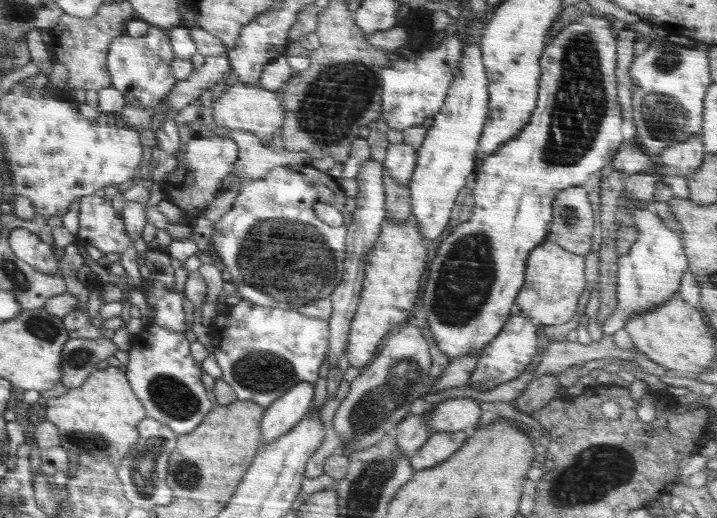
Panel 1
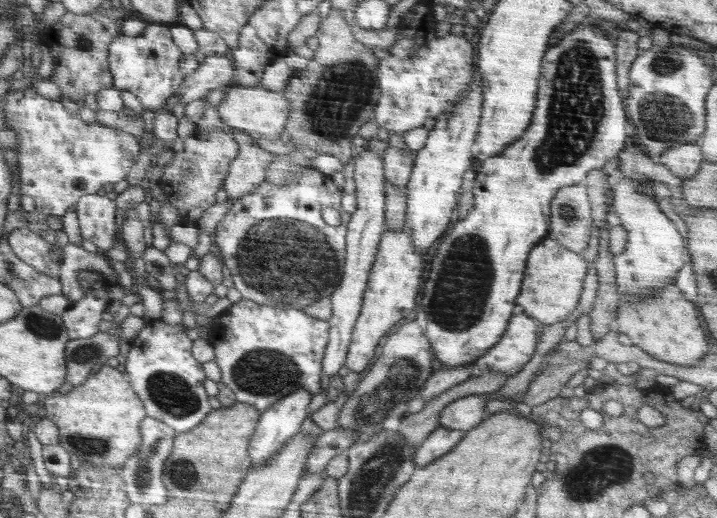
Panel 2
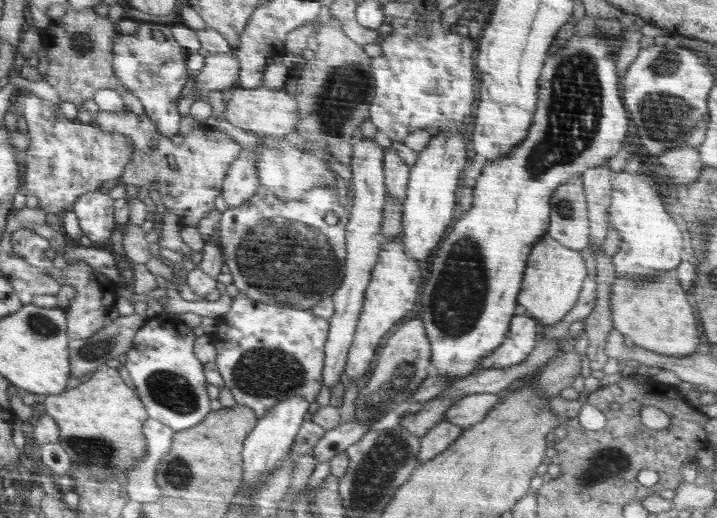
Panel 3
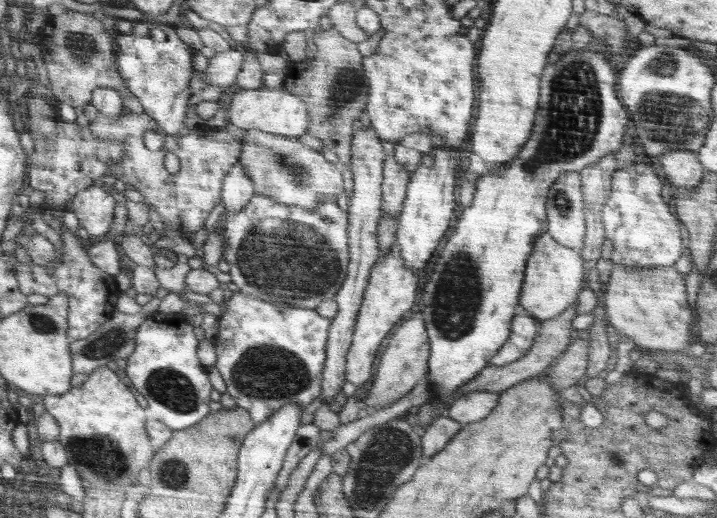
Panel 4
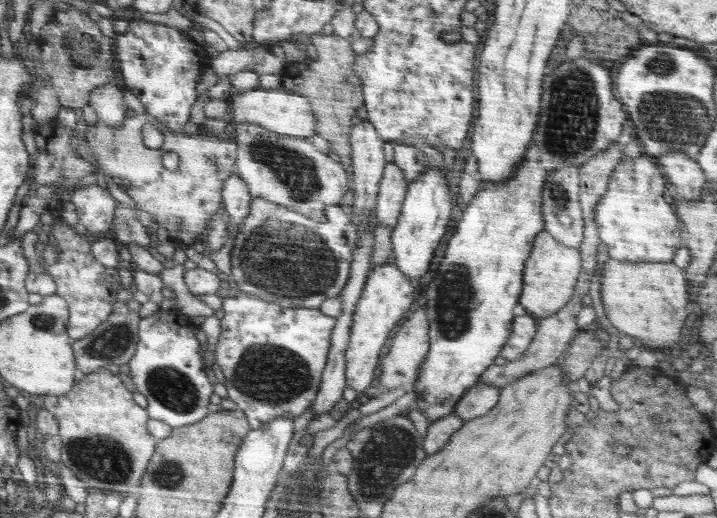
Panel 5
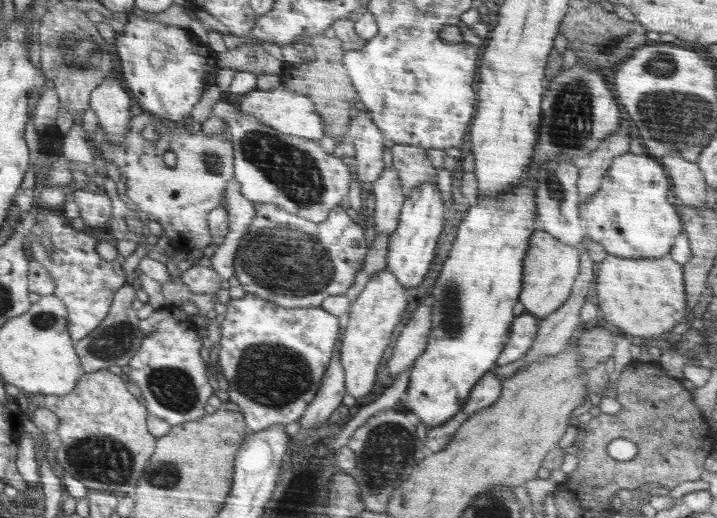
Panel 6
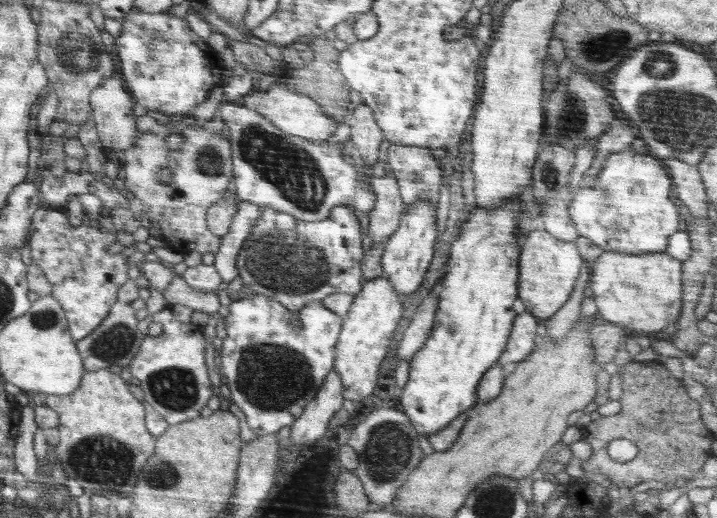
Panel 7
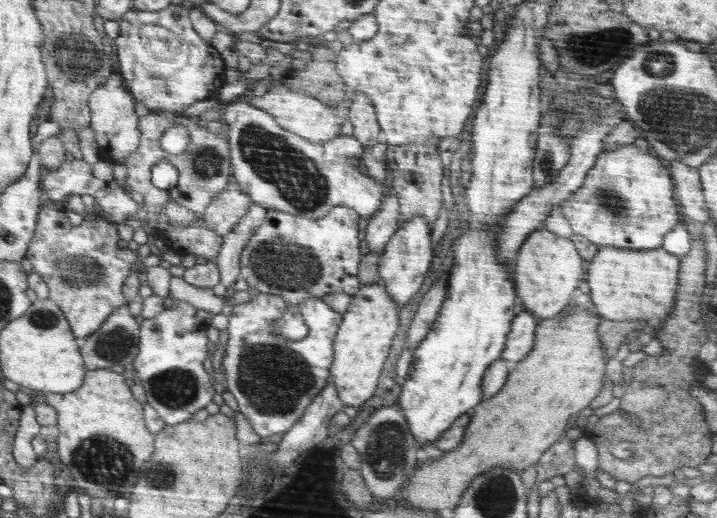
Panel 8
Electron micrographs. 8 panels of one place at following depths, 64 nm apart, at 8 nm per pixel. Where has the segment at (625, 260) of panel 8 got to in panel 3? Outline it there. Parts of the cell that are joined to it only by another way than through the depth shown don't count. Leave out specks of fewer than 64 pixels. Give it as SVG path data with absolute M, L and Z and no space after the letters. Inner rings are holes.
M675 269L646 281L624 279L617 277L616 273L610 293L610 306L614 328L630 338L637 348L668 356L686 357L700 344L700 332L696 328L694 312L686 300L686 292Z

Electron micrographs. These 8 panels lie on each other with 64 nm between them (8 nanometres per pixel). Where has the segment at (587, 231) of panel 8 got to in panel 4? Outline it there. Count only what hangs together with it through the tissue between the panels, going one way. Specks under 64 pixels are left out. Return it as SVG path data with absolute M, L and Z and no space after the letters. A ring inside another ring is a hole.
M634 162L625 167L614 172L610 195L606 204L602 205L605 240L610 240L614 247L610 260L630 269L672 266L684 253L684 246L678 220L670 214L668 204L660 196L664 180L644 162Z

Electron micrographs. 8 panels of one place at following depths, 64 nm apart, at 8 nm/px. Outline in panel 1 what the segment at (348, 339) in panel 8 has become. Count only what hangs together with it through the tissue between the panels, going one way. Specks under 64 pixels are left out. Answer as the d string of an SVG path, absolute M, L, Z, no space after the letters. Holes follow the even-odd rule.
M410 216L404 222L392 222L387 218L383 231L370 254L363 280L362 300L359 310L351 322L350 340L348 341L348 362L354 368L362 369L372 358L382 342L382 338L400 322L404 322L412 310L418 290L420 278L426 270L426 246L428 240L424 239L422 232L416 225L416 218Z

